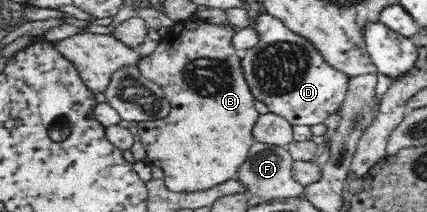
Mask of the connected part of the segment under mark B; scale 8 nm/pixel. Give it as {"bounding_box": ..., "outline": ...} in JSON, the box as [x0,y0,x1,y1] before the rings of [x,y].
{"bounding_box":[137,18,259,193],"outline":[[[195,18],[181,19],[163,32],[152,54],[141,57],[137,62],[141,74],[163,89],[164,98],[171,105],[169,115],[161,121],[137,124],[137,133],[145,149],[144,162],[161,168],[165,174],[163,181],[169,190],[188,193],[211,188],[235,179],[237,170],[247,161],[249,149],[254,143],[253,126],[259,114],[242,73],[241,53],[232,47],[230,41],[234,32],[225,25],[208,24]]]}

